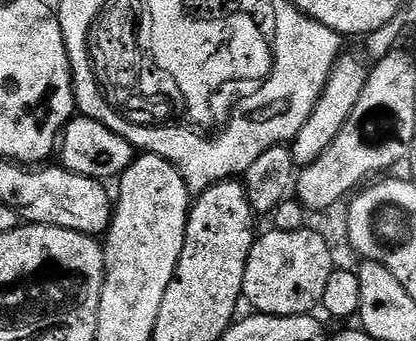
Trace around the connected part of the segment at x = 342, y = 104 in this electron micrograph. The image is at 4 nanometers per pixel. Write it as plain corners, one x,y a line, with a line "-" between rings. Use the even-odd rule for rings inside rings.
340,54
329,73
321,97
313,105
313,113
309,113
305,125
301,125
297,137
293,137
289,144
296,168
302,169
313,165
317,157
321,157
321,153
325,153
325,149
329,149
329,145
337,141
337,133
341,133
345,121
349,121
349,113
353,113
353,105
357,105
361,97
361,89
365,89
368,74
368,64
363,64
357,56

